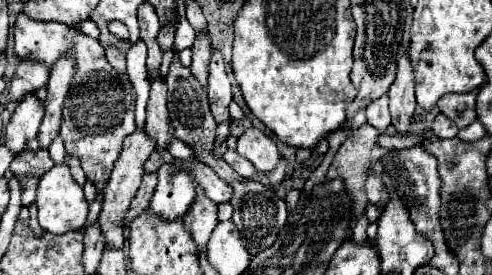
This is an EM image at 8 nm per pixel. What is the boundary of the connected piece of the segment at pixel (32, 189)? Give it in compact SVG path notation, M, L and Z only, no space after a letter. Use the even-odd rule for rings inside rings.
M28 175L28 177L16 177L20 181L22 187L22 205L30 205L36 199L36 185L38 185L38 177Z

